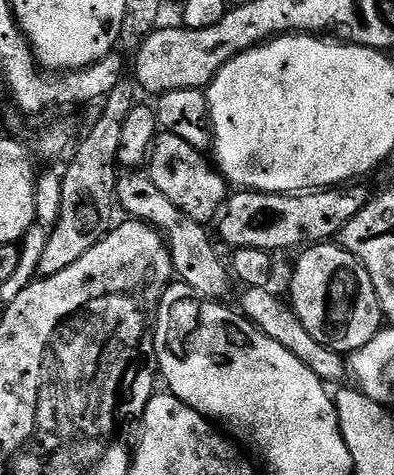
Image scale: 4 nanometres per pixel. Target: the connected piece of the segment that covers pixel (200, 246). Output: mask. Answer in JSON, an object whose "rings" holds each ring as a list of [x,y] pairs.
{"rings":[[[128,172],[116,183],[116,201],[119,209],[124,209],[129,219],[143,220],[148,225],[153,226],[164,235],[165,242],[168,243],[168,250],[172,254],[172,268],[175,277],[181,282],[185,282],[190,288],[194,288],[201,298],[213,300],[223,299],[224,293],[228,290],[228,278],[230,270],[220,259],[218,251],[212,247],[212,242],[208,239],[205,223],[196,222],[190,216],[186,216],[174,204],[170,204],[163,192],[158,192],[156,185],[148,179],[147,173]]]}

